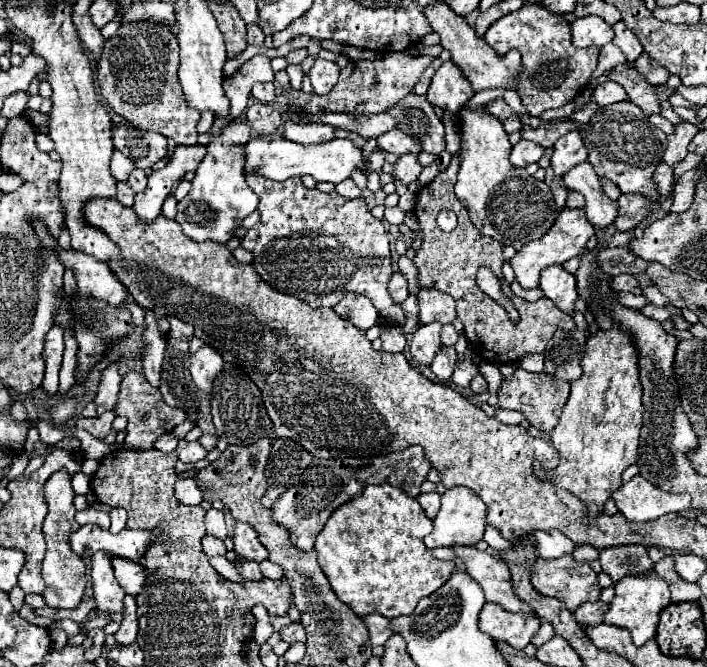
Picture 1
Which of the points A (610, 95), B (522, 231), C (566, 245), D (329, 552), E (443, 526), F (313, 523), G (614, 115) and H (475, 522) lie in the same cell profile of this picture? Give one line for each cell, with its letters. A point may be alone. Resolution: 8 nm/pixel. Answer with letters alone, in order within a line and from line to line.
A
B
C
D
E H
F
G

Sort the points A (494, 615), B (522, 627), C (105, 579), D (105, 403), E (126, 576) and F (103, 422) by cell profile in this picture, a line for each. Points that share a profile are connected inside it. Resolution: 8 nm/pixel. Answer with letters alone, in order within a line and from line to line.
A B
C
D
E
F

